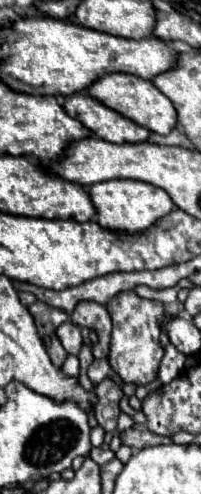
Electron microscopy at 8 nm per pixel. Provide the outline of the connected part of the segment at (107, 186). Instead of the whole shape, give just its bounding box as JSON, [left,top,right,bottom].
[90,179,176,233]

